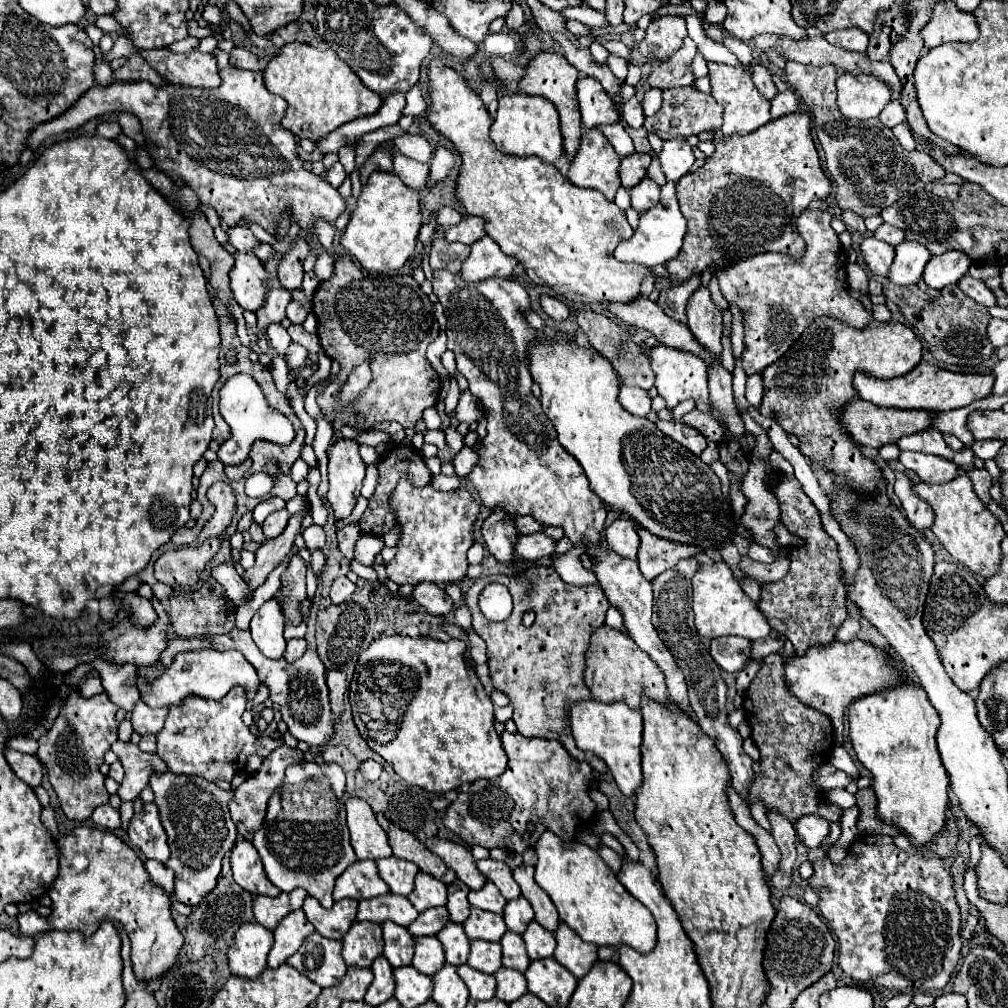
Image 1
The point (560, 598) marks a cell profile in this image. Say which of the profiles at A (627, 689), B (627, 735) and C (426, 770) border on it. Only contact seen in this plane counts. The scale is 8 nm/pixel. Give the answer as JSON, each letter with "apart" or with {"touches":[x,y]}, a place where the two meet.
{"A":{"touches":[584,660]},"B":{"touches":[574,740]},"C":{"touches":[493,713]}}

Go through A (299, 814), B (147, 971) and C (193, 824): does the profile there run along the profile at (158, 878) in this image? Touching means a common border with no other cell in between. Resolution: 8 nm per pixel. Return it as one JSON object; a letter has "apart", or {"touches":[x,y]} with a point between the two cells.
{"A":"apart","B":{"touches":[152,881]},"C":{"touches":[173,876]}}

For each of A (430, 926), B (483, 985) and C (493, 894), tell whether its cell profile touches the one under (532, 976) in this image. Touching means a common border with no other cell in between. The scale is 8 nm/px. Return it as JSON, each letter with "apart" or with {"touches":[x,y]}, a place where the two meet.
{"A":"apart","B":"apart","C":"apart"}

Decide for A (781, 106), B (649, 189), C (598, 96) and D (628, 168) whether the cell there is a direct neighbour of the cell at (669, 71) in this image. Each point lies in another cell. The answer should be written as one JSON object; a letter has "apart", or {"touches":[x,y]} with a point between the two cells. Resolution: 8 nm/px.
{"A":"apart","B":"apart","C":"apart","D":"apart"}

